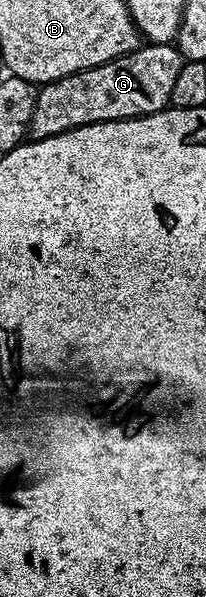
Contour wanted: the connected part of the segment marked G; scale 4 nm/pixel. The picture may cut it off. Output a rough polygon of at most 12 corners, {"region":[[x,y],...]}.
{"region":[[147,43],[42,84],[30,138],[165,111],[184,62]]}

